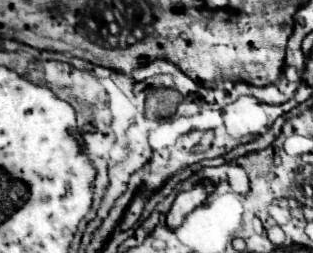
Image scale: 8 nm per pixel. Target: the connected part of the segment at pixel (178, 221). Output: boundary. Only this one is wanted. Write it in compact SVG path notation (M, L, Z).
M206 177L206 179L200 179L200 181L194 183L190 189L180 191L180 193L176 195L170 211L166 213L166 225L168 225L168 229L176 231L176 229L182 225L182 221L184 221L196 207L200 207L214 191L216 191L216 185L214 185L214 181L208 179L208 177Z

